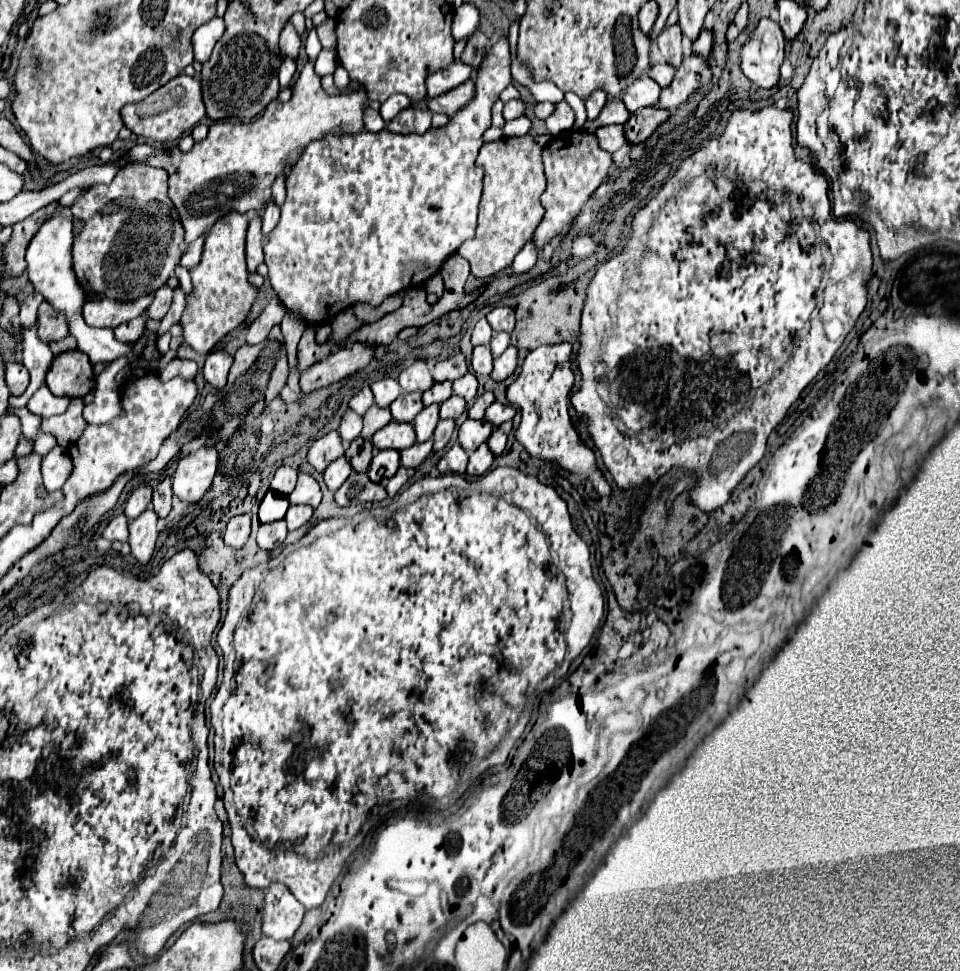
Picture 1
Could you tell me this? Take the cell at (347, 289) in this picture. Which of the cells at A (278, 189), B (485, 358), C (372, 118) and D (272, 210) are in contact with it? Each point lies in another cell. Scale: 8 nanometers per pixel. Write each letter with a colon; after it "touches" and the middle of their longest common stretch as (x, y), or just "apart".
A: touches (284, 189)
B: apart
C: touches (375, 131)
D: touches (276, 222)

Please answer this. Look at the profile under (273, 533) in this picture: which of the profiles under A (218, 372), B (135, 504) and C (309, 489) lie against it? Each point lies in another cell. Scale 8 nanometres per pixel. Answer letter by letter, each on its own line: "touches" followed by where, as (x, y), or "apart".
A: apart
B: apart
C: apart

